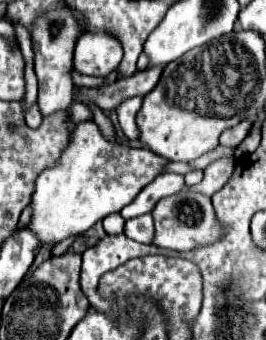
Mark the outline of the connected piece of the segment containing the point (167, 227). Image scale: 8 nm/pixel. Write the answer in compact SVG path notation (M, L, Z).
M182 188L180 192L162 198L152 210L152 216L156 224L156 234L152 244L158 248L182 252L182 250L196 248L198 244L210 244L210 240L216 240L218 236L222 236L222 228L216 222L216 214L210 198L190 188Z

